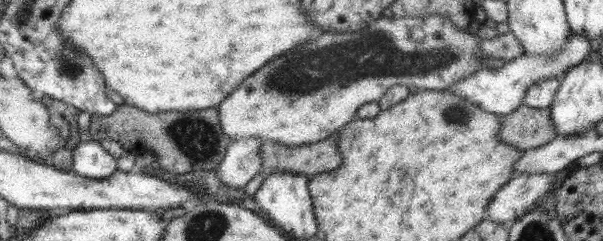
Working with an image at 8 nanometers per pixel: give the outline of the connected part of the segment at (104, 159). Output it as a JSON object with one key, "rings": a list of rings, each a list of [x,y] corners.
{"rings":[[[79,141],[73,148],[70,172],[86,178],[103,179],[118,171],[117,159],[110,156],[99,141]]]}

